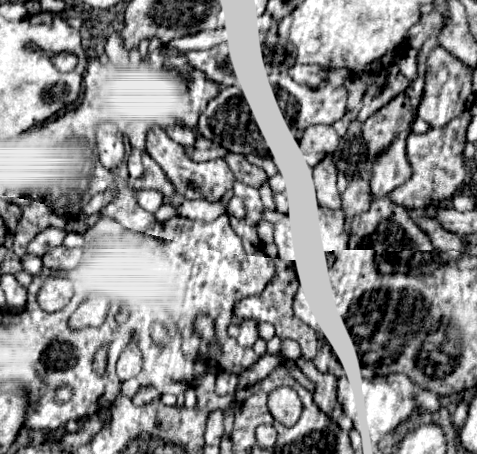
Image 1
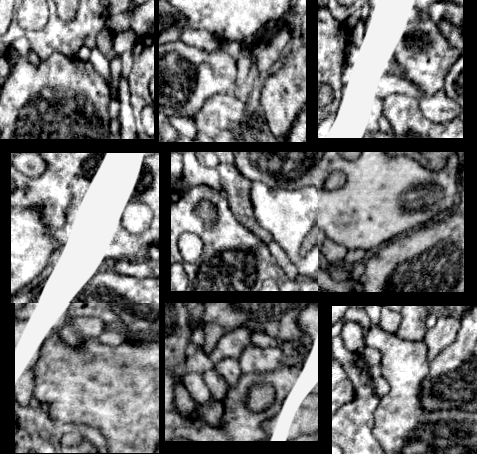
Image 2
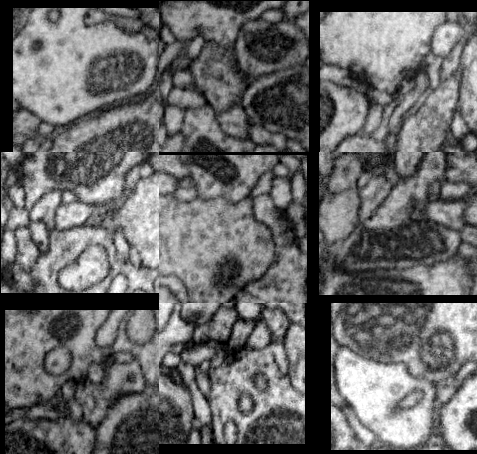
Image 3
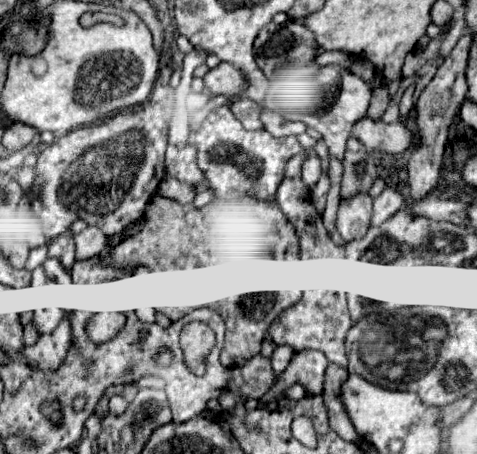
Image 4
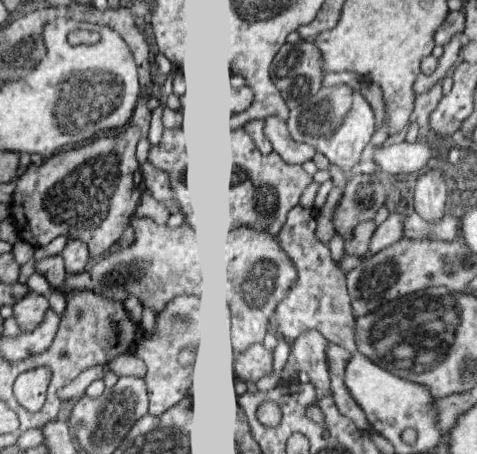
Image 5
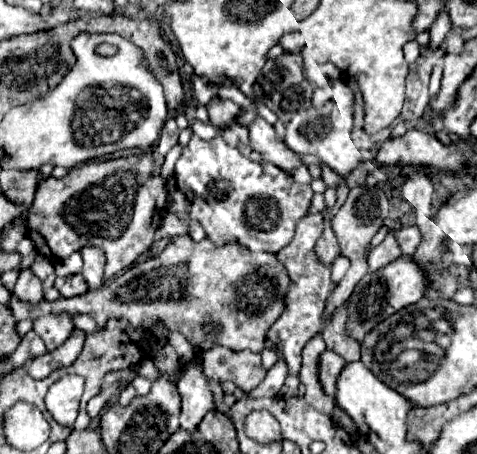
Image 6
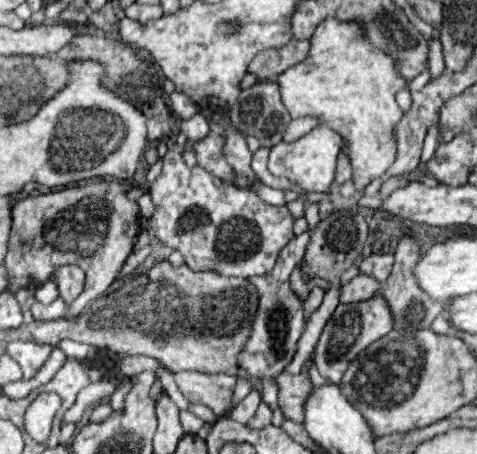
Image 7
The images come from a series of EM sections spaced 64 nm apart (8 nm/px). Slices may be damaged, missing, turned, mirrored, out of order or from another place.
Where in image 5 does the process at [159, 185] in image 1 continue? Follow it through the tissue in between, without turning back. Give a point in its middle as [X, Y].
[154, 180]

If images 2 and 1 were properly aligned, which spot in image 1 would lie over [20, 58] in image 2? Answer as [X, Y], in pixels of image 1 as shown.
[119, 401]

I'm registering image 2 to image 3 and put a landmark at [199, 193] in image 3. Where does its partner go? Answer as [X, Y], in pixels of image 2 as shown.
[120, 338]

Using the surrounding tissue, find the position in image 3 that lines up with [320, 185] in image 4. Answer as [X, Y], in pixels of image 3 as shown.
[294, 200]

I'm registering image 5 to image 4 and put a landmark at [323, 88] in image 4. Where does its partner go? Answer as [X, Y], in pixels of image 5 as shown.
[335, 111]

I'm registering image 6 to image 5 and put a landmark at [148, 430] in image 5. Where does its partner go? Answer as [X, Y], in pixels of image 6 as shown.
[179, 441]

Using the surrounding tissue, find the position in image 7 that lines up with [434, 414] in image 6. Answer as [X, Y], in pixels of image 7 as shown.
[408, 441]

